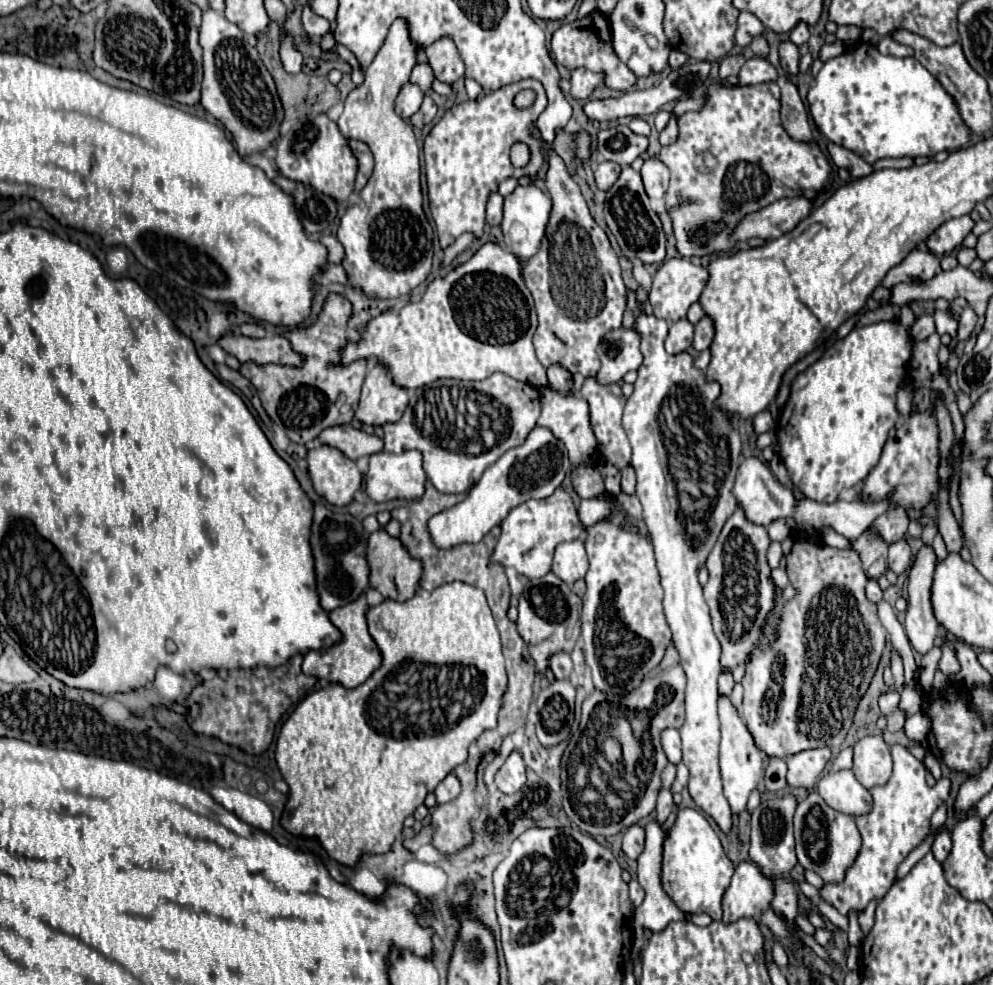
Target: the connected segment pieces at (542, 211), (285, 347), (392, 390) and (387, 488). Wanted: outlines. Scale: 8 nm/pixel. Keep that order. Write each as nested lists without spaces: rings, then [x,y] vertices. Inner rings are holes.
[[[534,184],[530,186],[518,186],[510,196],[504,198],[504,220],[502,220],[502,232],[504,232],[504,242],[508,244],[510,252],[516,254],[518,258],[526,260],[536,254],[540,240],[544,236],[548,216],[550,216],[552,200],[548,194],[544,194],[540,188]]]
[[[224,336],[218,340],[218,344],[232,356],[236,356],[242,364],[254,362],[254,364],[284,364],[292,368],[300,368],[304,364],[304,358],[296,354],[284,336],[266,336],[266,338],[248,338],[248,336]]]
[[[376,364],[366,374],[366,380],[364,380],[364,386],[362,386],[362,396],[360,396],[354,418],[356,418],[356,422],[366,424],[366,426],[386,426],[386,424],[398,422],[402,418],[402,412],[406,410],[406,404],[408,404],[408,392],[404,388],[398,388],[390,380],[388,370],[382,368],[380,364]]]
[[[410,450],[404,454],[390,454],[378,452],[370,456],[370,468],[366,472],[366,494],[374,502],[386,500],[418,500],[426,488],[426,472],[422,468],[422,454],[418,450]]]

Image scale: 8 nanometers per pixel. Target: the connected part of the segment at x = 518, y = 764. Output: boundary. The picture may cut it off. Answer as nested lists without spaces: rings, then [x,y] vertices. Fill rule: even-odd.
[[[512,752],[496,772],[496,786],[504,794],[514,794],[526,784],[526,766],[518,752]]]

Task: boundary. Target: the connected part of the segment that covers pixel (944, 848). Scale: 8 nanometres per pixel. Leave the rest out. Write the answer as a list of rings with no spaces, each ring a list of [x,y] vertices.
[[[942,832],[936,836],[934,844],[932,844],[932,854],[936,856],[936,860],[943,863],[952,848],[951,837],[948,832]]]

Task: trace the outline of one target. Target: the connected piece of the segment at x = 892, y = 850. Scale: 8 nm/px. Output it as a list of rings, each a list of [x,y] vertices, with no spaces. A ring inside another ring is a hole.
[[[892,746],[894,772],[886,786],[870,788],[872,810],[856,816],[856,826],[862,834],[862,848],[846,876],[838,884],[824,884],[818,892],[840,914],[848,916],[850,910],[862,912],[872,900],[882,900],[896,880],[900,862],[930,834],[930,818],[934,810],[948,798],[950,780],[942,778],[934,788],[926,784],[926,770],[904,746]]]

